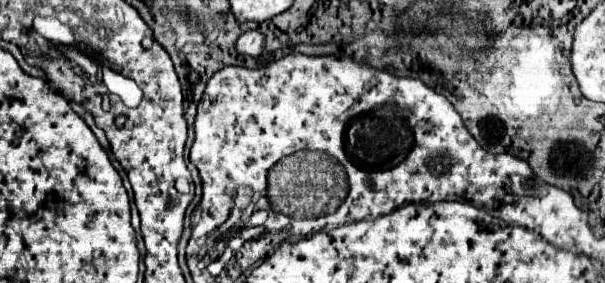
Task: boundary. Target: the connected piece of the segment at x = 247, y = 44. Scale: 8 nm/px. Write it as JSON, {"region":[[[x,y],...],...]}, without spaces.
{"region":[[[250,29],[246,33],[242,33],[236,41],[236,49],[242,55],[250,55],[250,57],[260,57],[262,49],[264,49],[264,35],[258,29]]]}

